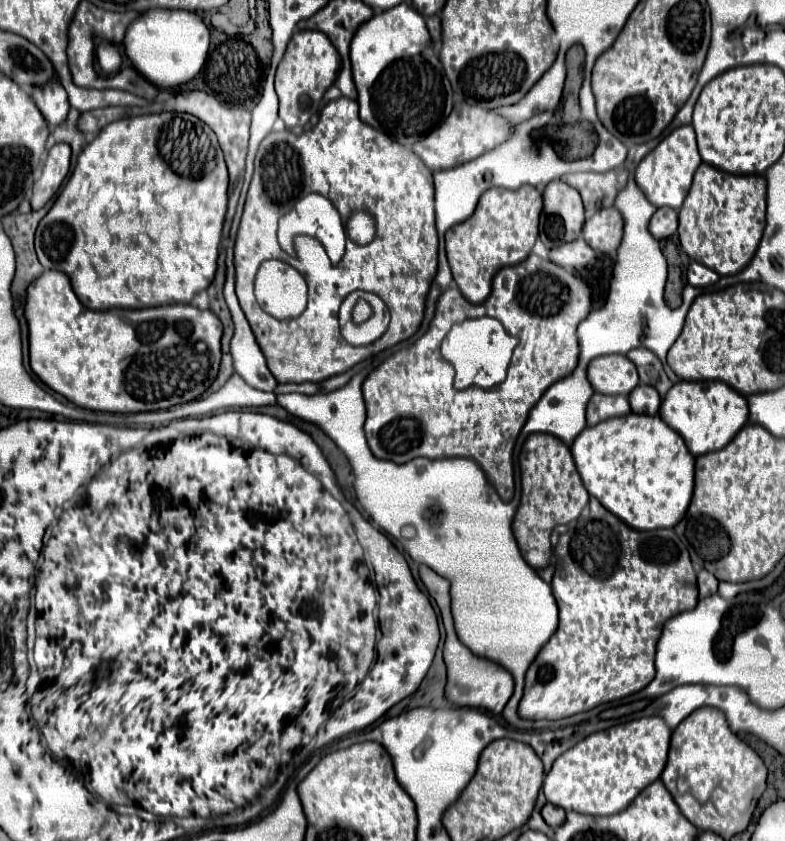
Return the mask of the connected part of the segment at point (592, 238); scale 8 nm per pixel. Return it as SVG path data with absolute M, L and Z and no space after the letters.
M615 206L601 208L583 226L583 238L597 252L613 252L623 238L623 218Z

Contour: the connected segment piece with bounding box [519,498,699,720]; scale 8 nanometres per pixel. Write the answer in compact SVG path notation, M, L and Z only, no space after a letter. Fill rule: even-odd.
M595 498L589 500L589 506L577 520L567 524L567 532L559 536L555 558L557 566L551 588L559 604L559 628L527 670L525 694L519 702L519 716L527 720L569 718L643 690L655 678L655 646L665 622L685 610L693 610L699 602L697 572L675 530L633 530Z

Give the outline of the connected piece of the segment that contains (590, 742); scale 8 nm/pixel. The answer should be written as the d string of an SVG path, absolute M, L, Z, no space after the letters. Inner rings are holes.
M639 718L607 730L589 734L579 744L569 748L551 772L545 776L543 794L547 802L591 816L609 816L625 810L633 798L655 782L667 762L671 730L663 718Z

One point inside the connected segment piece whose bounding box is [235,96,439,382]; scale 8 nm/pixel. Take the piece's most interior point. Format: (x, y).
(355, 166)

